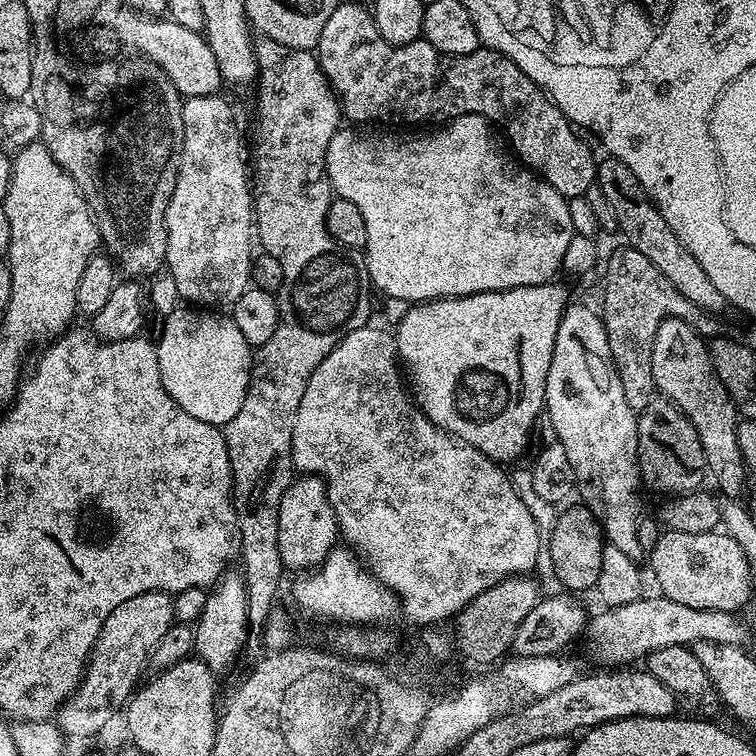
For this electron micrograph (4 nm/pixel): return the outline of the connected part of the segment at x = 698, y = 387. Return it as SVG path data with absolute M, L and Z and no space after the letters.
M669 316L662 322L662 326L658 326L658 334L654 334L652 377L656 383L656 392L671 402L694 426L698 442L702 442L707 471L725 492L723 495L728 498L743 497L748 471L744 469L744 459L738 446L738 409L714 370L712 353L705 337L693 325L679 320L677 316Z

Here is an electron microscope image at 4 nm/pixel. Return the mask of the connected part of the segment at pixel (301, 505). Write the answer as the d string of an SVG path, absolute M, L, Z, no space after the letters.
M307 474L301 475L299 478L293 479L292 485L286 490L286 494L282 494L282 506L278 510L278 554L282 554L282 562L285 569L292 570L292 568L304 568L300 570L311 570L319 568L320 563L328 557L328 553L338 544L338 529L336 526L336 515L334 514L334 506L330 506L330 498L328 491L324 485L324 480L321 476L310 476Z

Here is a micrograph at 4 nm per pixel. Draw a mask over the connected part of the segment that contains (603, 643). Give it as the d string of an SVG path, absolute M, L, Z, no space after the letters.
M659 594L641 595L626 606L604 608L586 624L588 652L600 666L628 666L631 660L643 661L652 652L674 645L691 646L702 641L720 645L745 643L746 634L740 616L728 611L698 610L666 599Z

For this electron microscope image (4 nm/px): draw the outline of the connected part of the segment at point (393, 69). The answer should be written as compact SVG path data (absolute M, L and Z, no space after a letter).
M340 3L334 14L326 18L326 26L322 26L322 38L318 45L320 69L326 74L328 85L340 101L345 121L356 126L386 124L398 120L406 124L440 126L462 114L485 116L493 125L502 129L517 161L528 171L541 176L565 198L587 197L588 187L596 182L597 157L592 157L591 150L576 137L577 129L562 114L562 110L558 110L552 99L535 82L526 78L526 74L522 74L522 70L518 70L510 58L483 46L465 56L442 54L423 38L406 46L394 46L386 42L382 34L378 34L378 26L371 11L365 5L364 8L360 4Z

